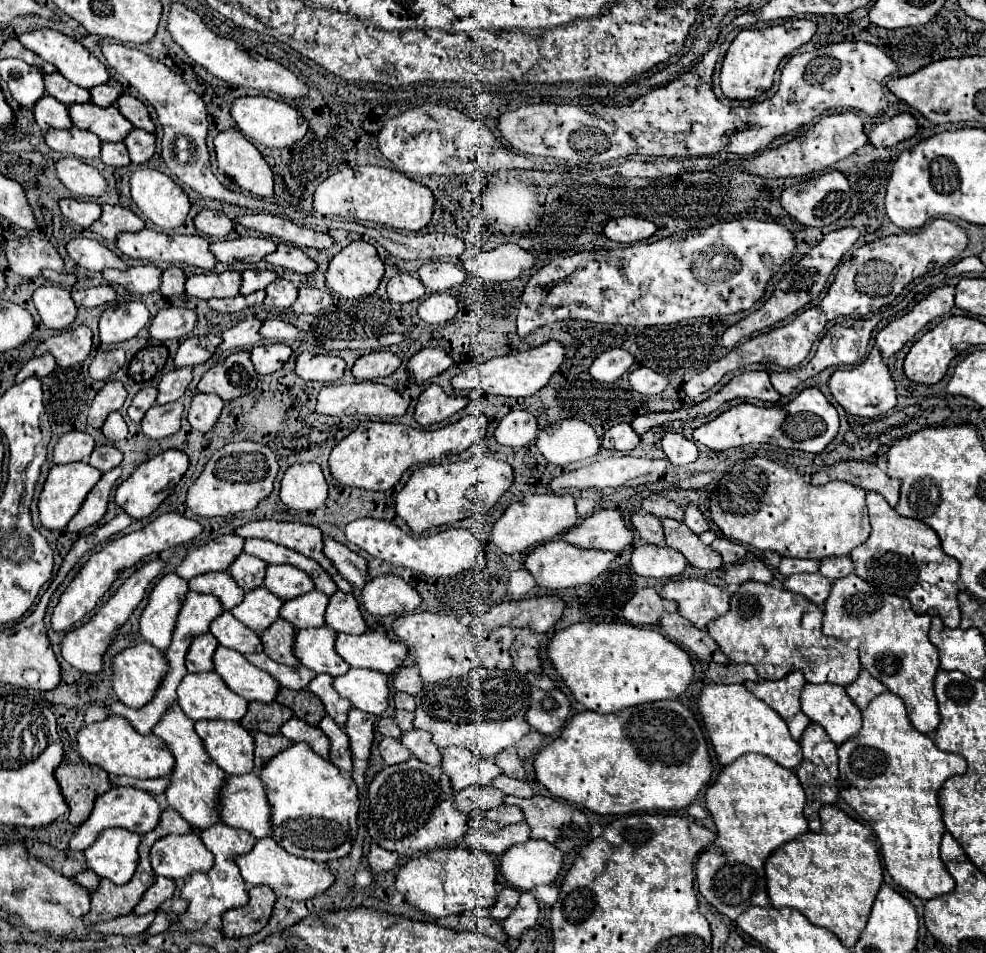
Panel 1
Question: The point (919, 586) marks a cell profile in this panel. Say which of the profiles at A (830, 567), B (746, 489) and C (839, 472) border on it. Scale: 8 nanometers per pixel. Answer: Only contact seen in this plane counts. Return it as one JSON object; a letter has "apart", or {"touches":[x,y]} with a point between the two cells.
{"A":{"touches":[852,563]},"B":{"touches":[868,521]},"C":{"touches":[882,497]}}

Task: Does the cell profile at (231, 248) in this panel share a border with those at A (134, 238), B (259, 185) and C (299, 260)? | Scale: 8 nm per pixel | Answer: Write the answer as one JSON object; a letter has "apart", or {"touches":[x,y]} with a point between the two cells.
{"A":{"touches":[211,252]},"B":"apart","C":{"touches":[270,253]}}

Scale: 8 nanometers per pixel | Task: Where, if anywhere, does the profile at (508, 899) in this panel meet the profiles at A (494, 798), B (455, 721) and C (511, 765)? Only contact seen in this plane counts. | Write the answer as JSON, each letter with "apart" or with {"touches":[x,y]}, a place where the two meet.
{"A":"apart","B":"apart","C":"apart"}

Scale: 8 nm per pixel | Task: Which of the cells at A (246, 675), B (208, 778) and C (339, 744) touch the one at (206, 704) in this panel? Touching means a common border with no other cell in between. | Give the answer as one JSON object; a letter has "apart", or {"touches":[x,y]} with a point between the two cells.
{"A":{"touches":[229,687]},"B":{"touches":[184,712]},"C":"apart"}

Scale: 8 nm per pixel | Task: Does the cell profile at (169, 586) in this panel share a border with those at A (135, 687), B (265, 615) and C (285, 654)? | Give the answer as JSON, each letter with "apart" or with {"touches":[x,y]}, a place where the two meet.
{"A":{"touches":[154,646]},"B":"apart","C":"apart"}

